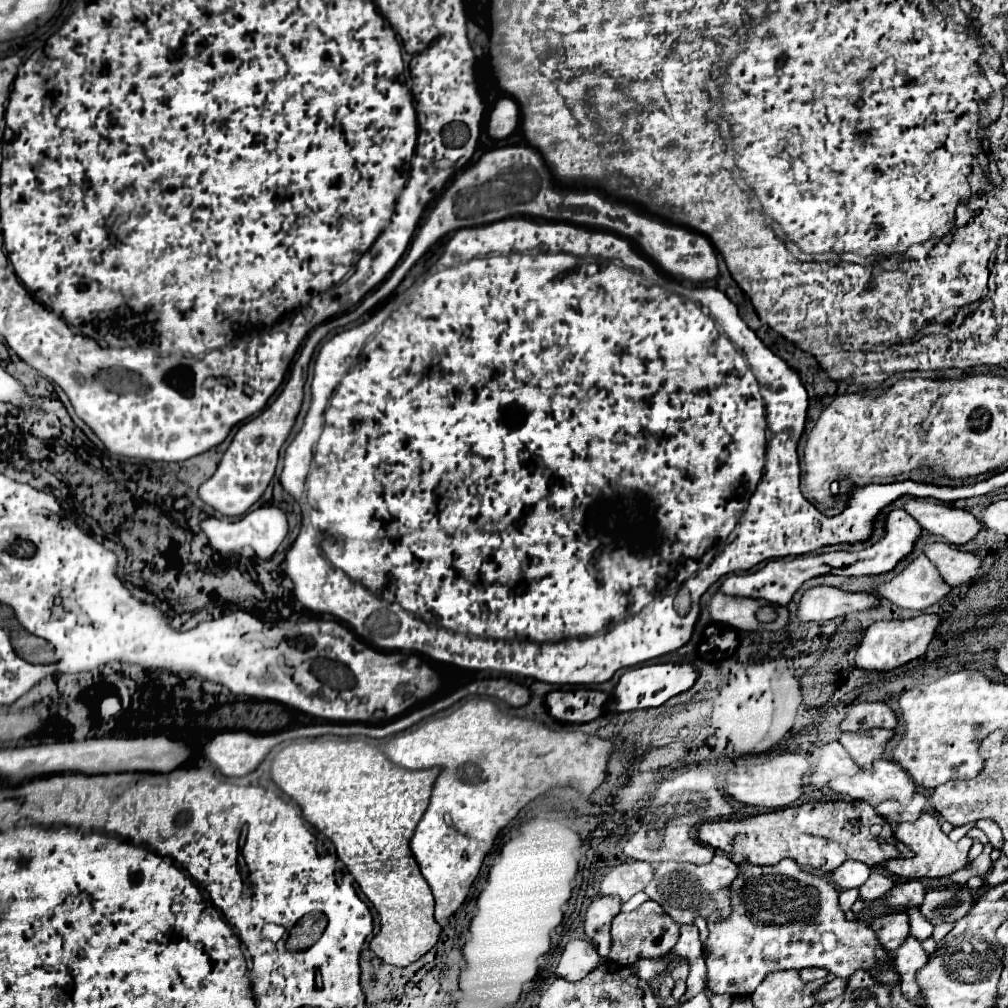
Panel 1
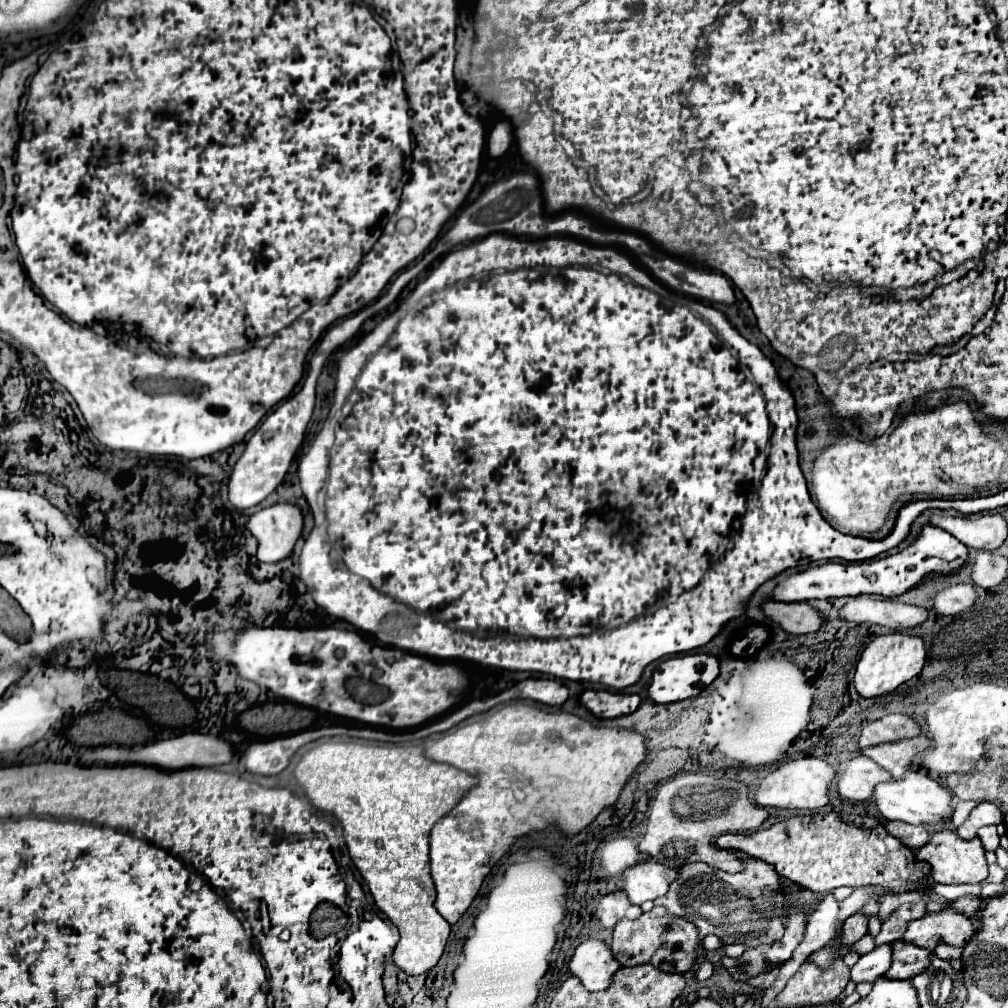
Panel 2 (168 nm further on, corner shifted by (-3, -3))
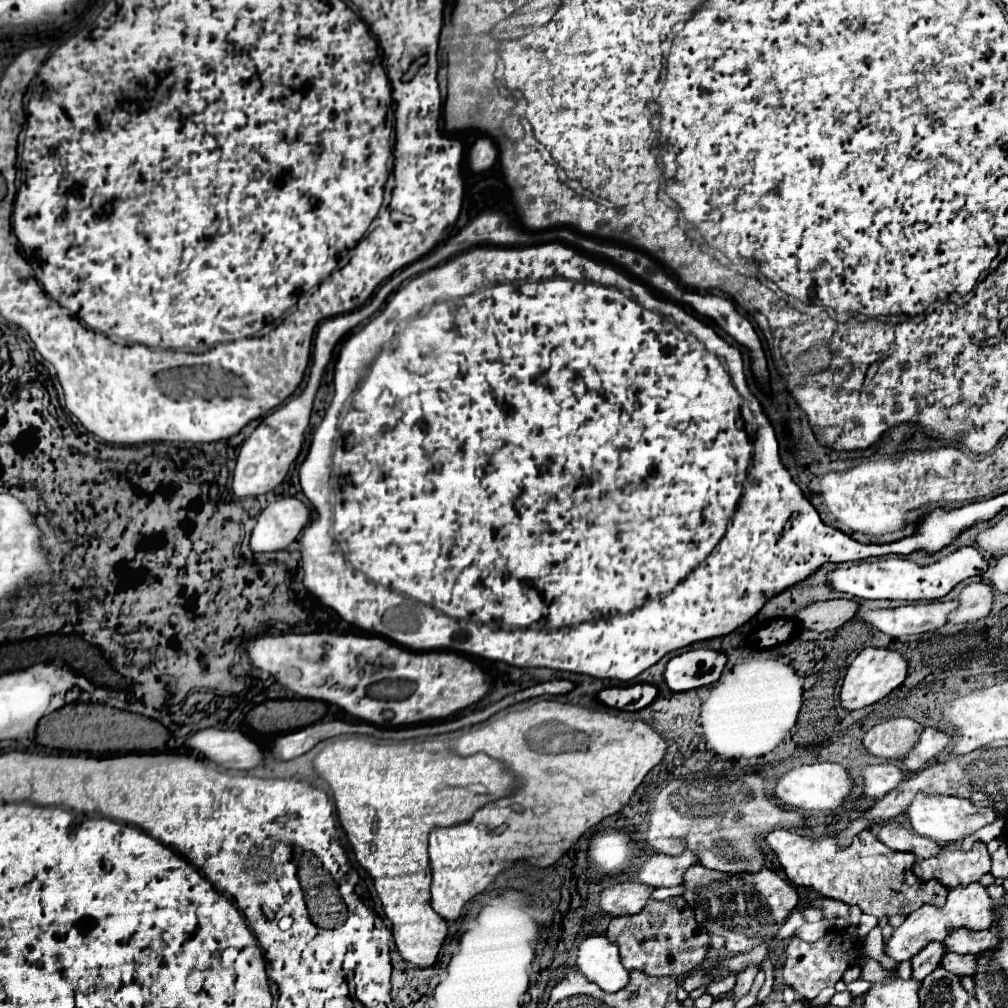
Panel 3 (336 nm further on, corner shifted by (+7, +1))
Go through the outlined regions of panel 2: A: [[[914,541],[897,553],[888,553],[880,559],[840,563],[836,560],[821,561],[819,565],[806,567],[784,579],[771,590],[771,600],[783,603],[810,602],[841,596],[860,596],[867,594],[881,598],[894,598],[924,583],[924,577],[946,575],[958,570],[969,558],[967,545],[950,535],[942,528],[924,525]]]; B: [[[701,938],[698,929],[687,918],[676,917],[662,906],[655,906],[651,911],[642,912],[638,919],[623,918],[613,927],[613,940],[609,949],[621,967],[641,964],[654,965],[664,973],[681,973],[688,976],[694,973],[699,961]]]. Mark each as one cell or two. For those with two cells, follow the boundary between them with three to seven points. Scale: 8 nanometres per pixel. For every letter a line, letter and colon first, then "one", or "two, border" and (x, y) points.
A: one
B: one

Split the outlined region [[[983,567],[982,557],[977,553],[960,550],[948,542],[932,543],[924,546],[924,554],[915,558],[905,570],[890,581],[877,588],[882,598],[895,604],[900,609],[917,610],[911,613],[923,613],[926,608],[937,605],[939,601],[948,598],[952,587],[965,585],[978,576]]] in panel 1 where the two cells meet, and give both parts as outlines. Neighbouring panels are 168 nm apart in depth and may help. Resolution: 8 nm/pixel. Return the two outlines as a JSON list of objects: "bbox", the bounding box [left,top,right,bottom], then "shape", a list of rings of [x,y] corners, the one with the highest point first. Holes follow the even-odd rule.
[{"bbox":[924,542,983,587],"shape":[[[948,542],[925,545],[924,555],[935,564],[942,578],[951,587],[972,581],[983,567],[980,555],[960,550],[960,547],[954,547]]]},{"bbox":[877,554,952,614],"shape":[[[924,554],[911,561],[899,575],[877,588],[882,598],[887,598],[909,613],[909,610],[917,610],[911,612],[915,614],[923,613],[926,608],[948,598],[951,590],[952,587],[942,578],[935,564]]]}]

